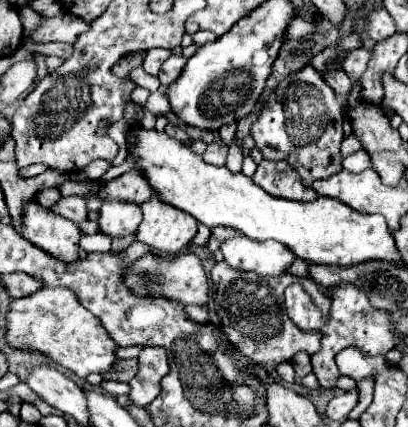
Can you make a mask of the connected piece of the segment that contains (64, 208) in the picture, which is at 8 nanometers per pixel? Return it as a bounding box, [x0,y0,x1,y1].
[52,196,88,224]

